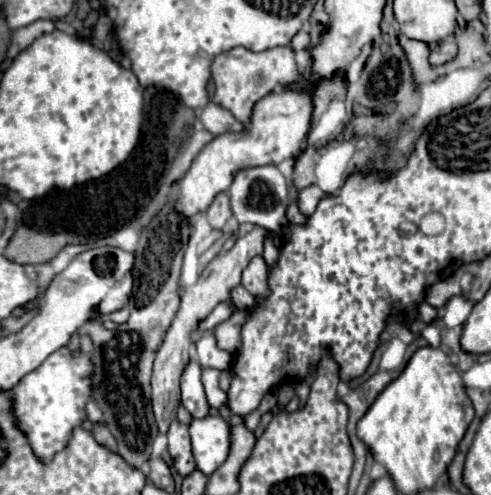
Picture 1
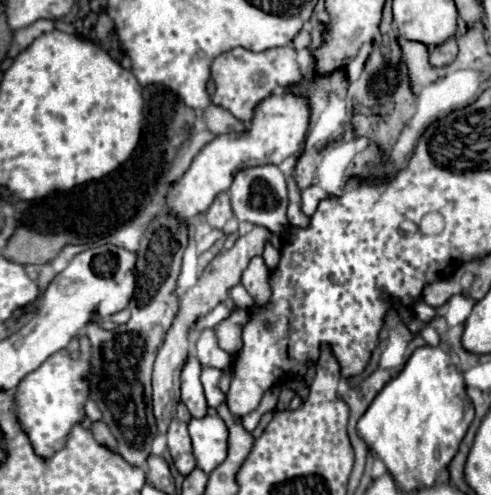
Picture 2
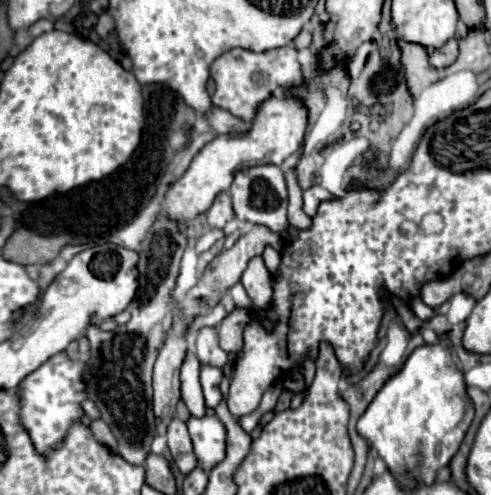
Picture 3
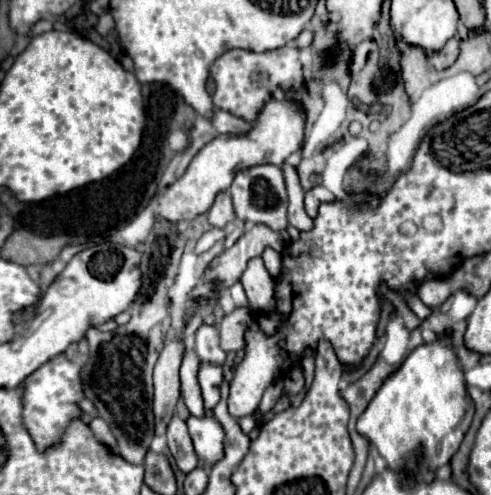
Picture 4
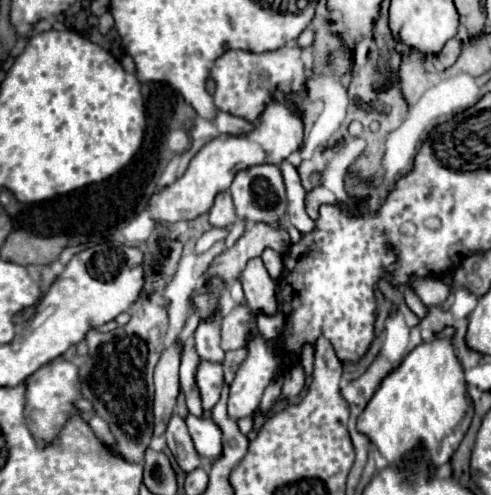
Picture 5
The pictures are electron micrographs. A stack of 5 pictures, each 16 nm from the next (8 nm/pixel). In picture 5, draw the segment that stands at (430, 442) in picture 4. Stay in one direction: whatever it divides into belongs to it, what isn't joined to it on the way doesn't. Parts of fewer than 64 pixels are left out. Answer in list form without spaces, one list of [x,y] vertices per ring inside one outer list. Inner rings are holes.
[[[452,326],[436,332],[434,340],[416,346],[392,372],[388,372],[364,412],[358,416],[358,430],[366,434],[380,454],[398,466],[416,444],[424,444],[430,456],[430,466],[438,468],[450,460],[462,442],[468,426],[472,404],[466,396],[464,368],[454,350]]]

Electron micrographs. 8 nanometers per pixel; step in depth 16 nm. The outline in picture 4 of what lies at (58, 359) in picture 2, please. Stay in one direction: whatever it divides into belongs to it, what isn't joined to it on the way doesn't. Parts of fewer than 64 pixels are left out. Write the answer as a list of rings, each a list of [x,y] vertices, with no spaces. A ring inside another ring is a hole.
[[[56,356],[48,364],[40,366],[32,376],[24,382],[24,424],[30,430],[38,448],[52,446],[68,426],[68,422],[80,416],[80,408],[76,406],[78,400],[84,398],[80,388],[80,366],[68,362],[64,356]]]

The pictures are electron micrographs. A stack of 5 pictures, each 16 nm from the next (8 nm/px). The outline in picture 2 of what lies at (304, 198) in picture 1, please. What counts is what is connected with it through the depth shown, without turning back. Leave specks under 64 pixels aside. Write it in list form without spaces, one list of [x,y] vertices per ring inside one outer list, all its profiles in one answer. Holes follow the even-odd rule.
[[[310,186],[306,190],[302,190],[302,210],[306,216],[314,216],[318,204],[324,198],[332,198],[332,194],[328,194],[326,190],[322,190],[320,186]]]

